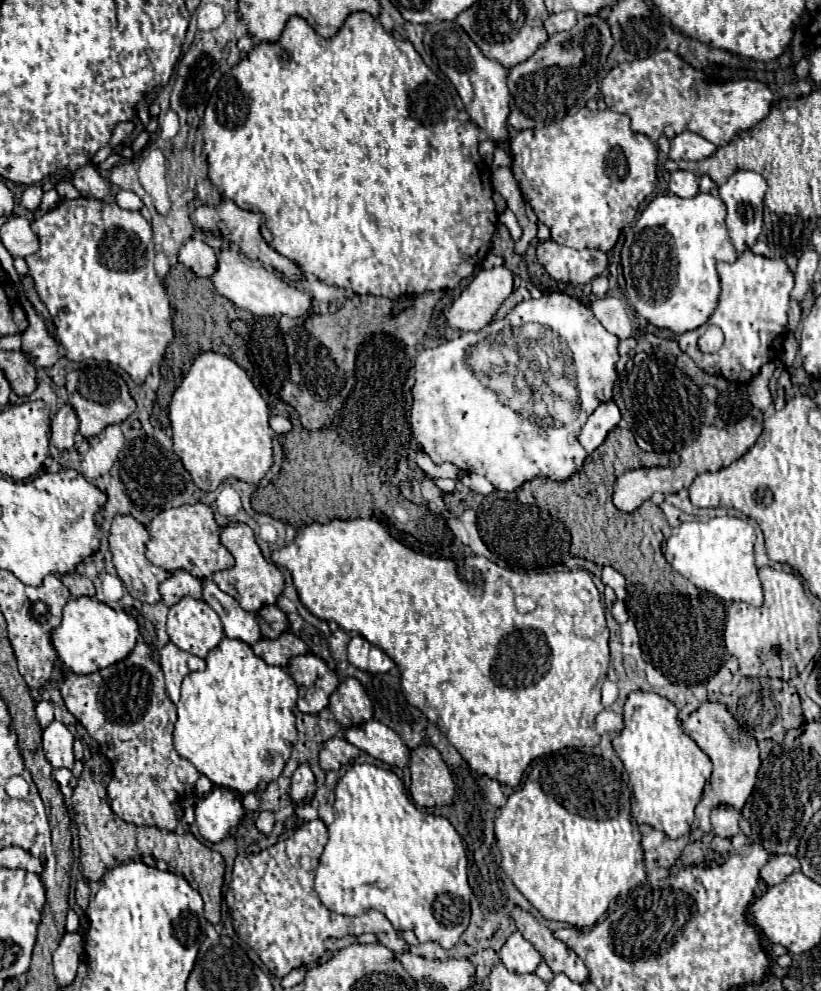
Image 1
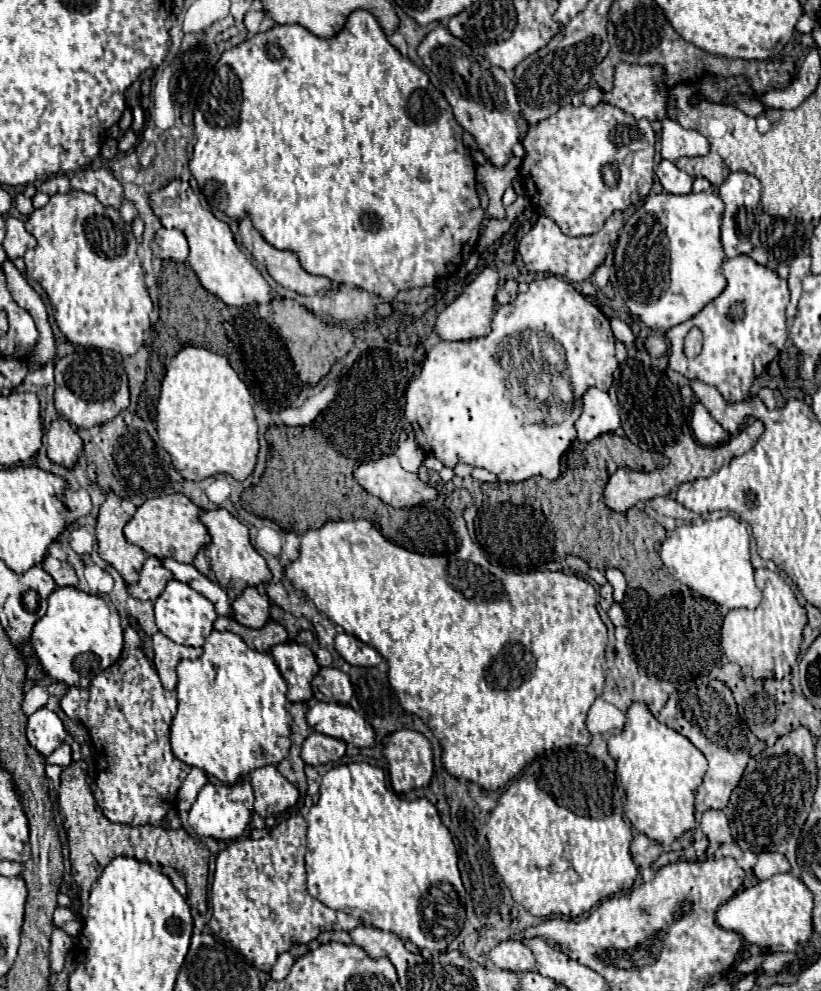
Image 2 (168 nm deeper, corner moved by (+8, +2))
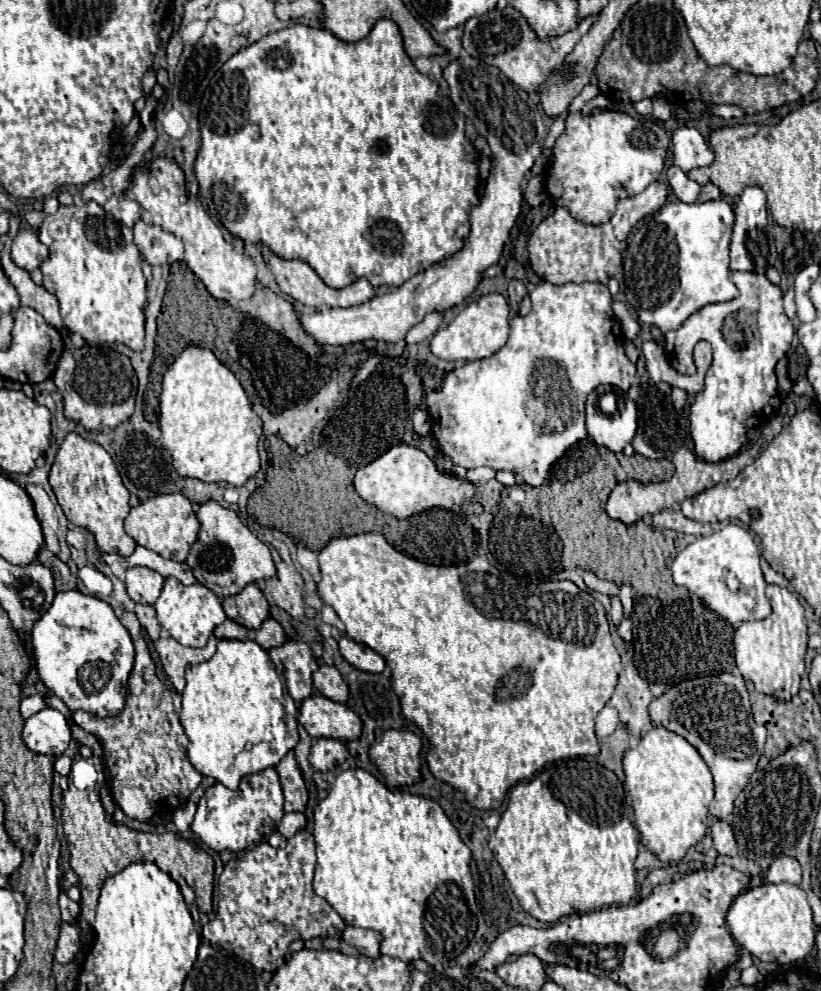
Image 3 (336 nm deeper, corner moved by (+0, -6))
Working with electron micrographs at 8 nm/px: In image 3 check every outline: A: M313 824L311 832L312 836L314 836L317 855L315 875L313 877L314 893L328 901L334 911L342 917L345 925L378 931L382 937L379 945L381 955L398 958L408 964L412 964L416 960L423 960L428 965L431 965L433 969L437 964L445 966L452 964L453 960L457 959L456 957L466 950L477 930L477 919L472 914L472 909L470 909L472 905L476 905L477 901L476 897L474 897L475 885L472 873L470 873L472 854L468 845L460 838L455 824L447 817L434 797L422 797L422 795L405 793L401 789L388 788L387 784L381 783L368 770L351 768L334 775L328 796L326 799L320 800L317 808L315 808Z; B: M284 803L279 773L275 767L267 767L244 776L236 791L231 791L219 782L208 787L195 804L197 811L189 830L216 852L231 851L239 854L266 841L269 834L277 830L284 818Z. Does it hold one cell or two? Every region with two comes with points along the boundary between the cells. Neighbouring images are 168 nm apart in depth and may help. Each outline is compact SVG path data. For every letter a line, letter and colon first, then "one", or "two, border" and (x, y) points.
A: one
B: one

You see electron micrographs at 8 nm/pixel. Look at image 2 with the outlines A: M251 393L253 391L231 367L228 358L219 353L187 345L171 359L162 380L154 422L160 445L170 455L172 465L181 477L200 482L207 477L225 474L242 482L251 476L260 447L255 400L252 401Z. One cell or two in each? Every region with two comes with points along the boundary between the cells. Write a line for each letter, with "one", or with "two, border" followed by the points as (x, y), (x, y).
A: one

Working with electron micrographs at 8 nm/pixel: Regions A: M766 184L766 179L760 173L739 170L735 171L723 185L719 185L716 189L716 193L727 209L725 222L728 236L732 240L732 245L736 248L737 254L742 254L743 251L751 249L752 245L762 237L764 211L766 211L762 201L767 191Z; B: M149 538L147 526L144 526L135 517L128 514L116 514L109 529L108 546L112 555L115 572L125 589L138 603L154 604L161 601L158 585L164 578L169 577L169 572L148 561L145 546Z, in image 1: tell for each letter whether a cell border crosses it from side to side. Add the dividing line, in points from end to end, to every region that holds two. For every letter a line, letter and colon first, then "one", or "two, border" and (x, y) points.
A: one
B: one

